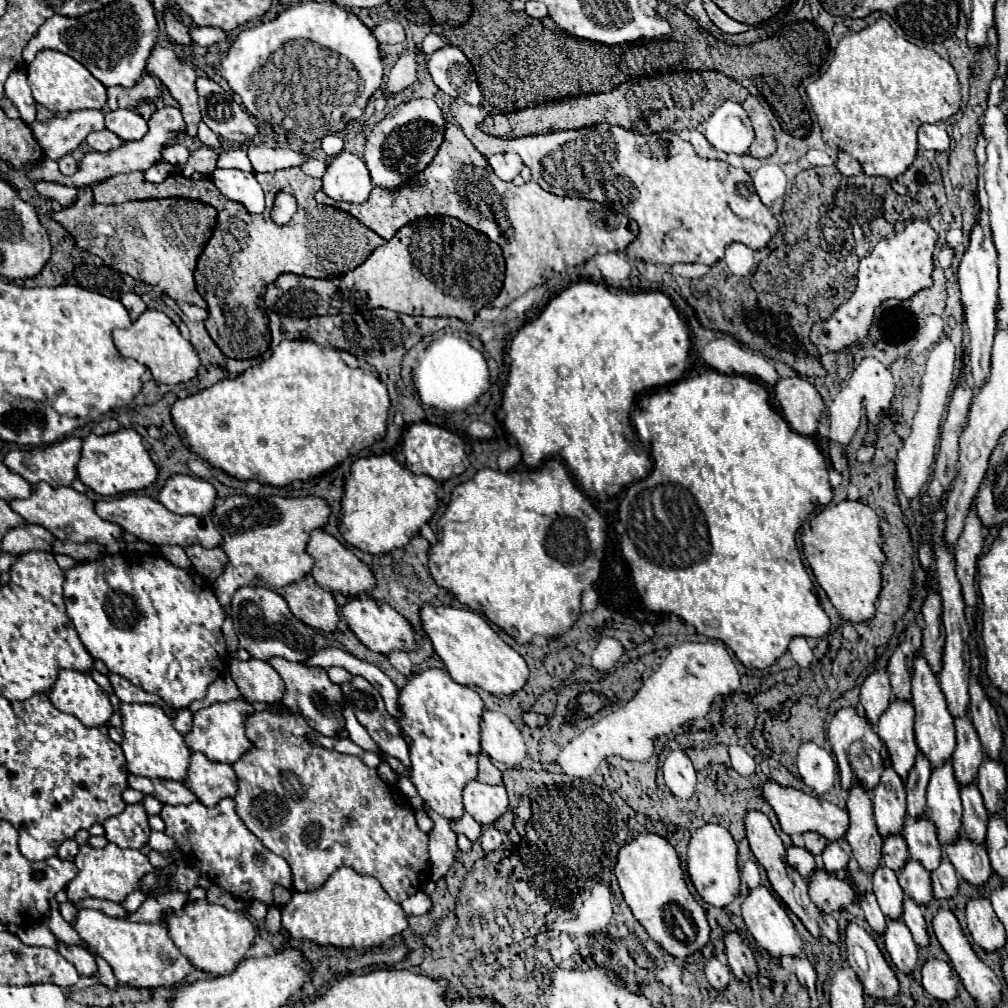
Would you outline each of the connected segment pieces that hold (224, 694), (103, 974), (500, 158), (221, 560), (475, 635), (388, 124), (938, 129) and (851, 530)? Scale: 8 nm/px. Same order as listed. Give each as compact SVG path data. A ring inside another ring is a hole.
M226 675L226 677L216 679L216 683L212 683L212 685L208 687L206 699L192 703L188 709L190 709L192 713L196 713L196 711L200 711L200 709L204 709L204 707L210 707L212 703L226 703L226 701L236 701L236 699L242 699L242 693L240 693L238 685L234 683L234 679Z
M96 959L96 963L98 963L98 971L100 971L100 983L106 985L106 987L116 987L118 983L116 983L116 979L112 975L110 965L106 961L102 961L102 959Z
M496 153L488 157L488 163L502 181L512 181L524 167L522 159L516 153Z
M194 543L194 545L184 547L184 551L190 557L196 571L200 575L204 575L208 581L214 581L220 575L224 563L226 563L226 555L224 555L224 551L220 547L206 549L206 547L200 547L198 543Z
M424 605L420 609L420 623L434 647L434 653L456 683L476 685L492 695L508 697L520 691L528 681L526 661L506 645L478 613L444 605Z
M410 99L394 107L384 121L380 121L366 139L364 161L370 169L372 183L386 189L398 191L412 177L416 177L434 159L442 139L444 139L446 119L432 99Z
M926 123L918 129L918 143L924 149L932 149L932 151L948 151L950 147L950 137L944 129L944 125L940 123Z
M848 499L824 507L802 533L804 557L808 559L816 581L846 621L868 621L874 615L874 603L880 593L880 567L884 563L880 543L880 521L874 509Z

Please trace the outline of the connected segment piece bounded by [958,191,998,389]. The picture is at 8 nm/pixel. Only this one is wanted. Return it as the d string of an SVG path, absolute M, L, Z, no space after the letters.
M972 193L972 199L976 203L976 223L970 233L970 243L966 247L966 253L960 263L958 271L958 283L962 291L962 305L966 311L966 321L970 329L970 367L974 377L974 387L980 389L988 381L990 371L990 353L992 353L992 339L996 335L996 301L998 301L998 267L996 267L996 247L992 243L990 229L984 231L982 227L982 207L978 201L978 193Z

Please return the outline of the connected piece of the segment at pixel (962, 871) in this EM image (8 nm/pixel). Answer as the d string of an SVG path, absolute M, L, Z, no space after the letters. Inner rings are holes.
M960 835L956 843L944 845L944 853L956 867L958 875L976 887L982 887L982 883L986 883L992 873L986 847L982 843L970 841L966 835Z

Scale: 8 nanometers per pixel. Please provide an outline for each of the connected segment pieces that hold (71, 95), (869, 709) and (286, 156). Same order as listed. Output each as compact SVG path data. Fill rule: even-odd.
M42 49L28 65L28 83L32 89L32 97L52 113L102 109L106 105L106 87L84 65L60 51Z
M884 669L872 671L860 687L860 703L872 725L878 723L878 717L886 711L890 699L892 699L892 687L888 673Z
M250 147L248 151L254 171L268 173L268 171L280 171L288 167L300 167L310 157L304 153L296 153L292 149L268 149L268 147Z

